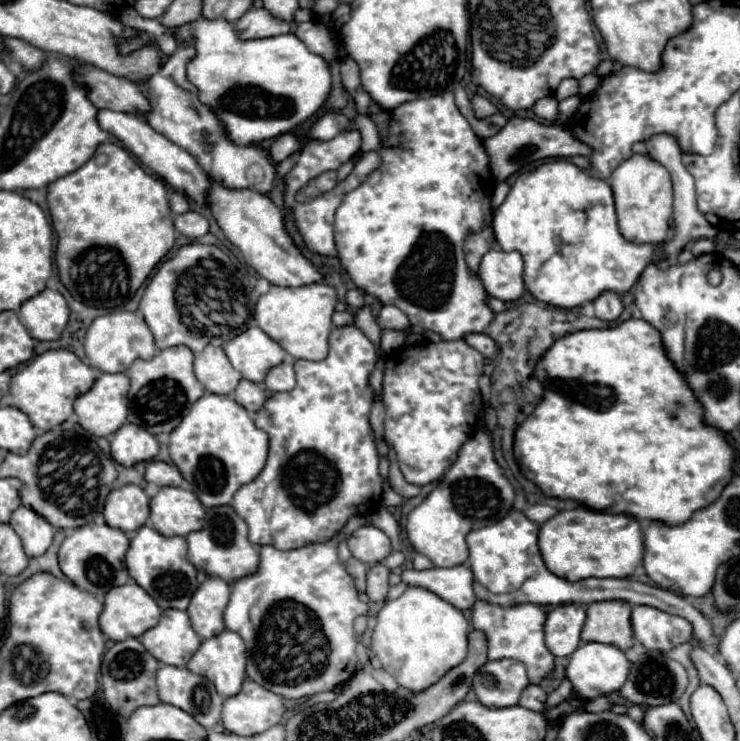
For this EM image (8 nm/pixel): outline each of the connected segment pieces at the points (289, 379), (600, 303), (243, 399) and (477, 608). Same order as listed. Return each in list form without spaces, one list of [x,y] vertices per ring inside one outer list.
[[[283,362],[283,364],[277,364],[275,368],[271,368],[265,378],[265,388],[271,392],[289,392],[291,388],[295,388],[293,364]]]
[[[603,292],[597,300],[595,300],[595,316],[599,320],[605,322],[613,322],[619,318],[619,314],[623,312],[623,304],[621,304],[621,296],[615,292]]]
[[[241,380],[239,386],[235,388],[233,392],[233,398],[237,404],[241,404],[249,414],[257,414],[263,404],[265,404],[265,392],[263,392],[263,386],[255,384],[255,382],[249,382],[249,380]]]
[[[477,602],[473,606],[473,626],[483,630],[489,640],[489,660],[513,658],[525,664],[529,682],[539,684],[545,676],[549,676],[555,668],[555,656],[549,652],[543,640],[543,620],[547,620],[547,612],[537,604],[519,604],[511,608],[501,608],[485,602]]]

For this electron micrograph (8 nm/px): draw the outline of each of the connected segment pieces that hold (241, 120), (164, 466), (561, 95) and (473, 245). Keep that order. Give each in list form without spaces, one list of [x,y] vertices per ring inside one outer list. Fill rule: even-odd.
[[[195,20],[175,30],[179,42],[193,38],[197,56],[187,66],[187,78],[197,86],[199,98],[223,120],[225,130],[235,144],[259,144],[291,132],[295,126],[311,118],[327,100],[333,80],[327,60],[309,48],[295,34],[279,34],[263,40],[239,40],[233,24],[227,20]]]
[[[149,462],[145,470],[145,480],[159,488],[183,484],[181,472],[175,468],[175,464],[167,464],[167,462]]]
[[[563,80],[561,84],[559,84],[559,88],[557,88],[557,92],[555,92],[555,98],[561,102],[561,100],[565,100],[565,98],[569,98],[569,96],[575,96],[575,94],[579,94],[579,80]]]
[[[485,228],[479,234],[471,234],[465,240],[465,258],[467,258],[467,264],[469,264],[471,272],[477,272],[477,266],[479,266],[481,258],[491,248],[497,248],[497,242],[495,242],[495,236],[493,236],[493,230],[491,228]]]

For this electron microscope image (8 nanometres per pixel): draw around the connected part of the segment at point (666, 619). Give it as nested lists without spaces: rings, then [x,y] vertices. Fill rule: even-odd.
[[[635,606],[631,614],[631,624],[635,638],[647,650],[667,652],[693,638],[693,628],[689,620],[651,606]]]

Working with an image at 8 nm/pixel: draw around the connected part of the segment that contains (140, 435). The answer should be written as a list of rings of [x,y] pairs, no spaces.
[[[123,424],[111,440],[111,456],[121,466],[135,466],[139,462],[153,460],[159,452],[159,444],[153,434],[135,424]]]

